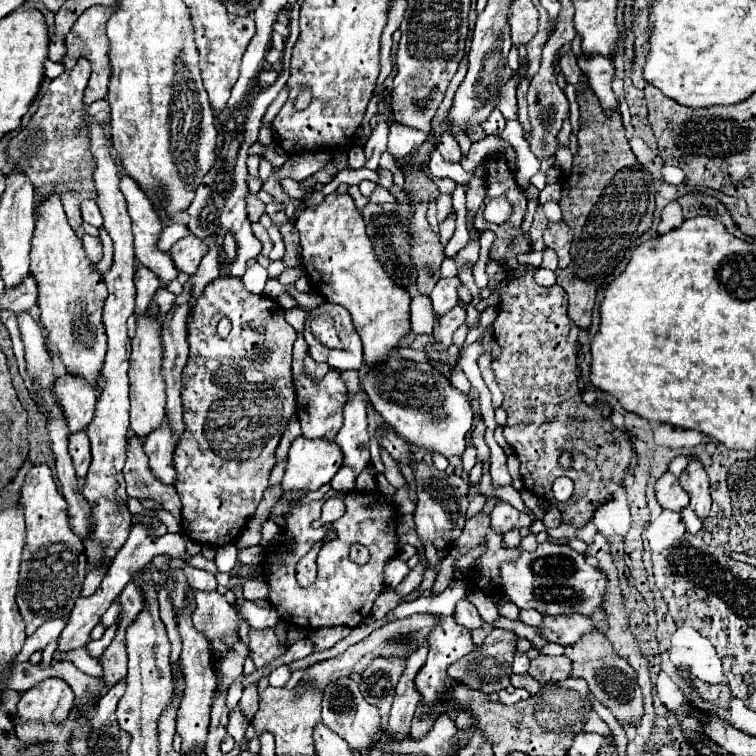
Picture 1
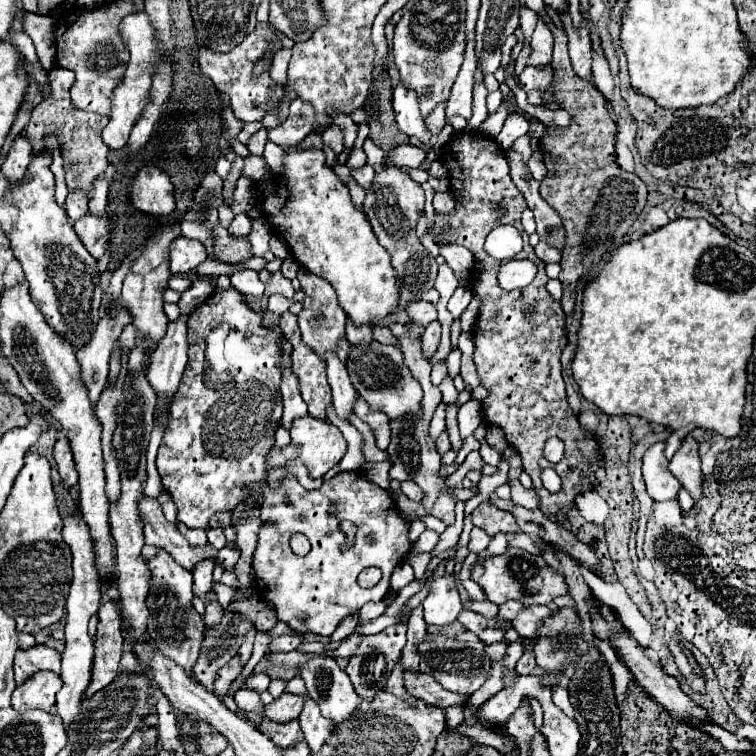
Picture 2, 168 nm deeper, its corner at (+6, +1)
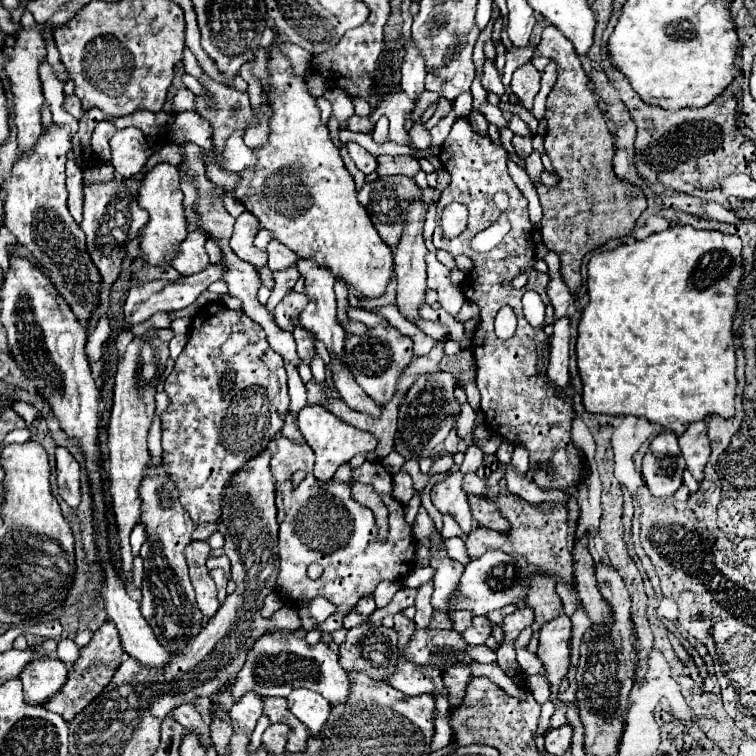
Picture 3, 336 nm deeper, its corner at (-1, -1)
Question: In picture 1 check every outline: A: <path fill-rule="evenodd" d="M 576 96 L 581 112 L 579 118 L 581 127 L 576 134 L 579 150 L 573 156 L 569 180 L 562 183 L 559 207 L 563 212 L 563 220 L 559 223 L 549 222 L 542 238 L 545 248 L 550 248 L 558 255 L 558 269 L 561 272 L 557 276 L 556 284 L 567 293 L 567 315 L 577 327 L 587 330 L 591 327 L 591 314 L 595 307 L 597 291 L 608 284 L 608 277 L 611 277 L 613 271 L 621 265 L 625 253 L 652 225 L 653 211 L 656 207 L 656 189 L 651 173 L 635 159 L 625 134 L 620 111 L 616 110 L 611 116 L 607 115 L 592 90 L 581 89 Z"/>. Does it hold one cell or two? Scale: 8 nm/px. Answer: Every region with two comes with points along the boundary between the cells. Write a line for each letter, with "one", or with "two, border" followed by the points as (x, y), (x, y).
A: two, border (562, 221), (570, 228), (573, 236), (569, 248), (570, 260), (568, 265), (561, 270)

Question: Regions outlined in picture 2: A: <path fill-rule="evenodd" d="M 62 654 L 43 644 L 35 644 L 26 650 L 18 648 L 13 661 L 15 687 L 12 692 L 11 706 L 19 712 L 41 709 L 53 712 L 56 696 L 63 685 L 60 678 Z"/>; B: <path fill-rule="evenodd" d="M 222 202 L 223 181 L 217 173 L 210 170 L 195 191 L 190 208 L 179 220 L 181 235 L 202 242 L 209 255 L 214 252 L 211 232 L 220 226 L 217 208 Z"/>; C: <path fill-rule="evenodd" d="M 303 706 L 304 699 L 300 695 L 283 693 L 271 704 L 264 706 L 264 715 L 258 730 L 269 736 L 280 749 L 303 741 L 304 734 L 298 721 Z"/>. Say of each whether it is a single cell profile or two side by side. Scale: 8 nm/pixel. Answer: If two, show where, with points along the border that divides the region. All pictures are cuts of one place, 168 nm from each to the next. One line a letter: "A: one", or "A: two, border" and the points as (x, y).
A: two, border (59, 674), (52, 670), (42, 669), (16, 685)
B: one
C: two, border (263, 716), (280, 723), (293, 719), (297, 720)

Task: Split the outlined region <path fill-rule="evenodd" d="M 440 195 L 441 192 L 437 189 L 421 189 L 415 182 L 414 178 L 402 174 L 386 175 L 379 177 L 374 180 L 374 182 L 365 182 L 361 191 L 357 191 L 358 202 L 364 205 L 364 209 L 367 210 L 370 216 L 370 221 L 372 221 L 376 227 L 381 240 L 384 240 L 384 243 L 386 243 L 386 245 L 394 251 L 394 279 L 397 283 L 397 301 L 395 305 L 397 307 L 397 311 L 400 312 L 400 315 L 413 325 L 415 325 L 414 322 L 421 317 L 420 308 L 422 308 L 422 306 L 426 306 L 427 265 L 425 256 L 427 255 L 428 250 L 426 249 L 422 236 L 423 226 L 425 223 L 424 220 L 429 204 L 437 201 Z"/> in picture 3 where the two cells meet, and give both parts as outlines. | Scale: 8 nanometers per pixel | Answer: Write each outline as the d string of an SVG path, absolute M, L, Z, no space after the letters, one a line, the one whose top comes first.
M402 174L386 175L374 182L365 182L361 191L357 191L358 202L364 205L381 240L384 240L392 251L397 249L400 238L407 227L409 208L415 201L420 201L422 196L423 189L418 186L414 178Z
M437 189L423 190L423 196L420 201L415 201L411 205L408 211L408 224L404 230L403 236L400 238L397 249L394 251L394 279L397 283L396 293L397 301L395 303L397 311L400 315L408 320L409 323L415 325L414 322L420 318L420 308L426 306L426 291L427 291L427 265L425 256L428 253L425 242L423 240L423 226L426 217L426 211L428 210L429 204L437 201L441 195L441 192Z

